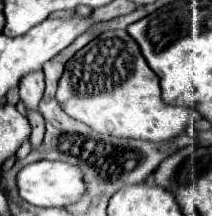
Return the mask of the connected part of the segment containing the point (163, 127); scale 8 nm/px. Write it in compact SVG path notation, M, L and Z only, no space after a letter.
M104 31L100 37L82 47L68 63L64 65L64 73L58 83L56 101L72 119L82 121L98 133L114 135L114 137L130 137L142 141L168 141L186 131L186 127L194 121L194 111L188 107L166 105L160 97L158 77L152 69L148 69L136 41L126 31Z

